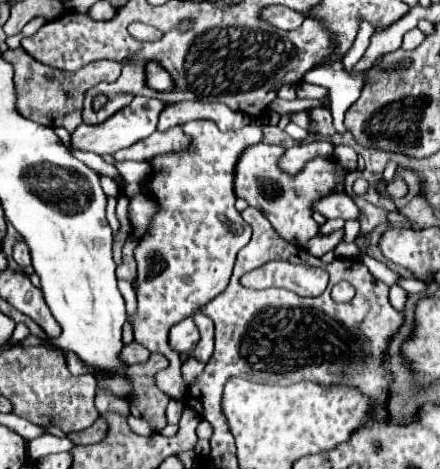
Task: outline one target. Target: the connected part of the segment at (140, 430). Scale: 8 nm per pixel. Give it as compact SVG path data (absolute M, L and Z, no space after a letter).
M128 414L128 426L132 428L132 432L142 436L151 436L152 434L157 433L155 430L150 428L150 425L146 420L136 418L136 416L132 416L132 414Z

